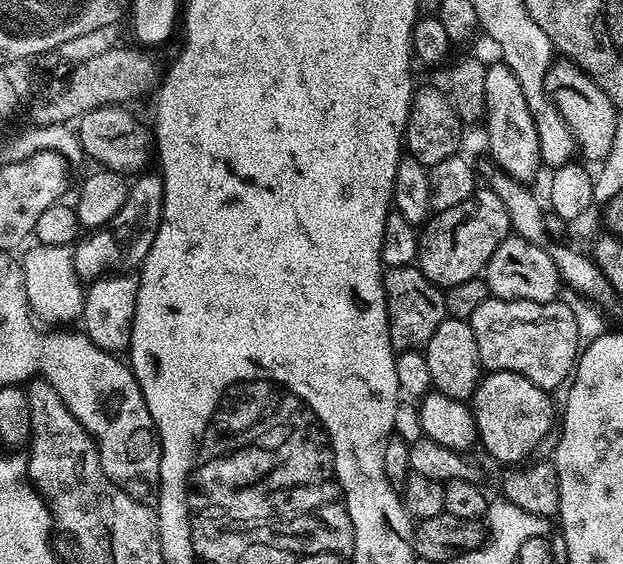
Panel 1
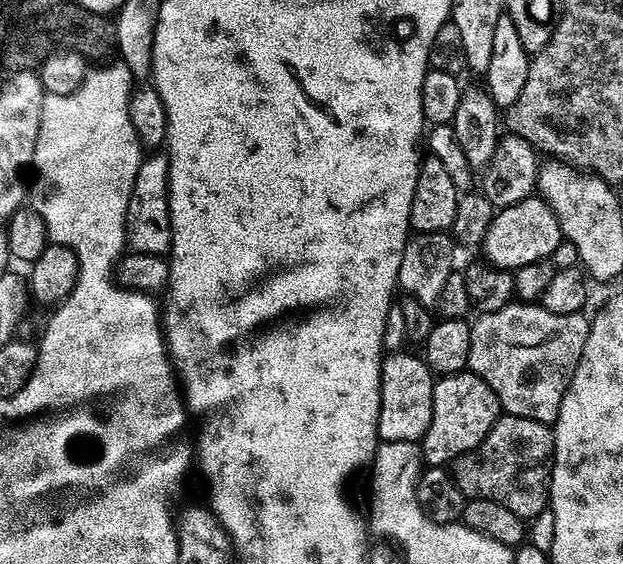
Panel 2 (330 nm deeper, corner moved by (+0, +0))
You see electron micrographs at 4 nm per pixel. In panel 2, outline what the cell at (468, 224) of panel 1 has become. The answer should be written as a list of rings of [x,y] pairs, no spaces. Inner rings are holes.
[[[533,194],[514,205],[501,207],[490,222],[490,230],[486,230],[486,238],[482,245],[487,263],[509,270],[517,270],[528,263],[549,259],[562,243],[560,223],[554,210],[539,195]]]

